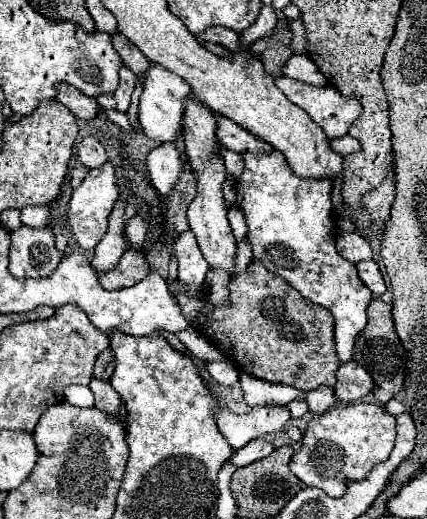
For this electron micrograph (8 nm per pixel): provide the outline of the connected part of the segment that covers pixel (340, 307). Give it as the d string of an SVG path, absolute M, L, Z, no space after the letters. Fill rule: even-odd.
M242 153L244 159L244 171L236 179L236 201L234 207L244 213L246 219L246 239L252 245L254 259L264 263L264 267L282 279L288 281L290 287L294 287L304 299L322 305L330 309L330 313L336 319L336 351L340 363L346 363L354 355L354 341L356 335L366 327L366 307L372 299L370 289L360 281L354 263L346 261L338 255L334 243L336 243L336 225L330 217L332 201L332 183L330 181L318 181L318 179L300 179L288 169L286 159L282 153L268 153L268 155L252 155Z

